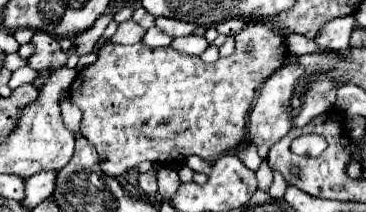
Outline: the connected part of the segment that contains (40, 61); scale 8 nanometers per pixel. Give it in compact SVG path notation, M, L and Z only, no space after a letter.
M36 31L36 35L32 37L30 43L34 47L34 53L28 59L28 67L36 69L36 71L48 71L48 69L60 67L68 59L66 53L60 51L58 41L50 35L44 35L44 33Z

